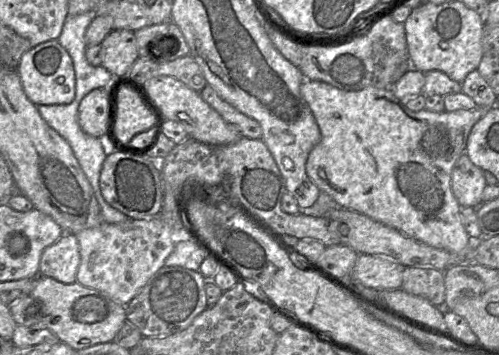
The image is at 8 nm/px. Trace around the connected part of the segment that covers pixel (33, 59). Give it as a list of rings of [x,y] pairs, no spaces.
[[[57,40],[43,42],[24,53],[17,72],[27,98],[36,106],[67,105],[75,98],[73,61]]]

